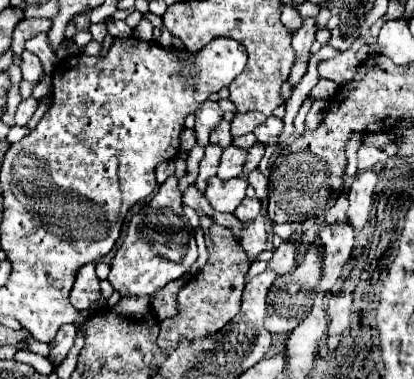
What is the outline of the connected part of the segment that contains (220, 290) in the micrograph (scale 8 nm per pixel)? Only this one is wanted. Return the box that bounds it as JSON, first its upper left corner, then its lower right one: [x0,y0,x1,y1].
[158,224,248,352]

